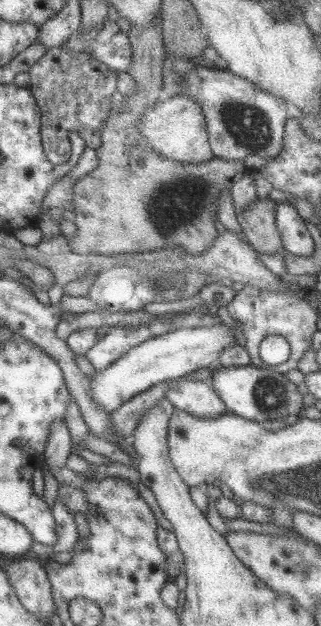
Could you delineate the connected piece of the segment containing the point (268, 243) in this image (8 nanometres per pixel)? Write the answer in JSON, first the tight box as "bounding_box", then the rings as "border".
{"bounding_box":[236,198,282,255],"border":[[[269,198],[251,202],[247,209],[236,214],[244,239],[254,247],[258,255],[273,254],[282,248],[274,215],[275,202]]]}

